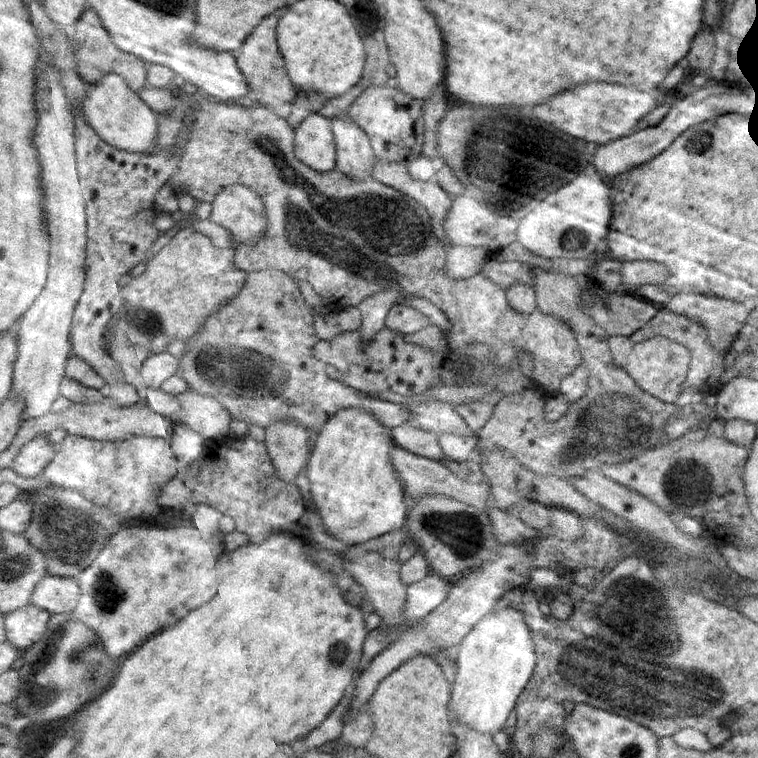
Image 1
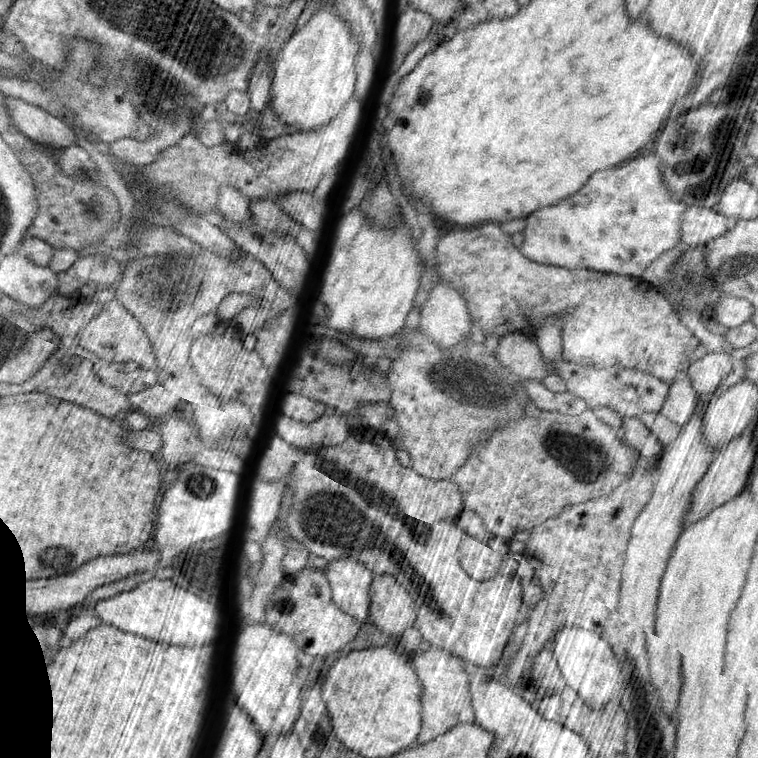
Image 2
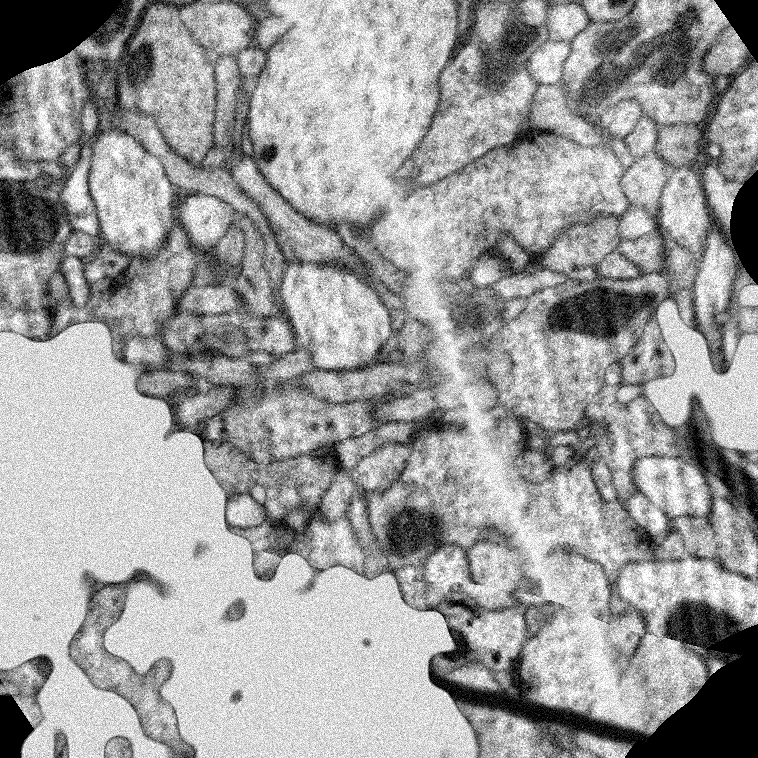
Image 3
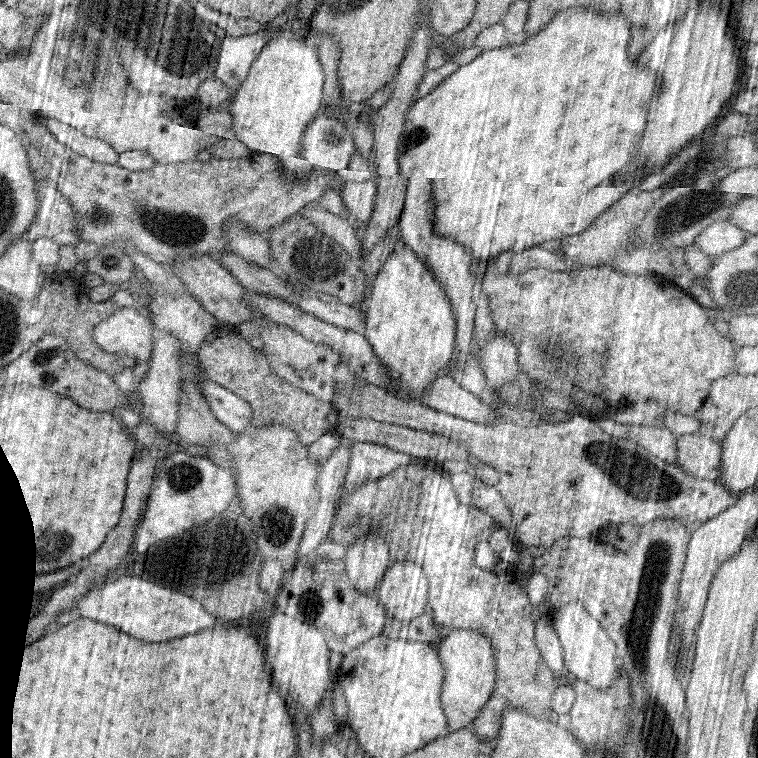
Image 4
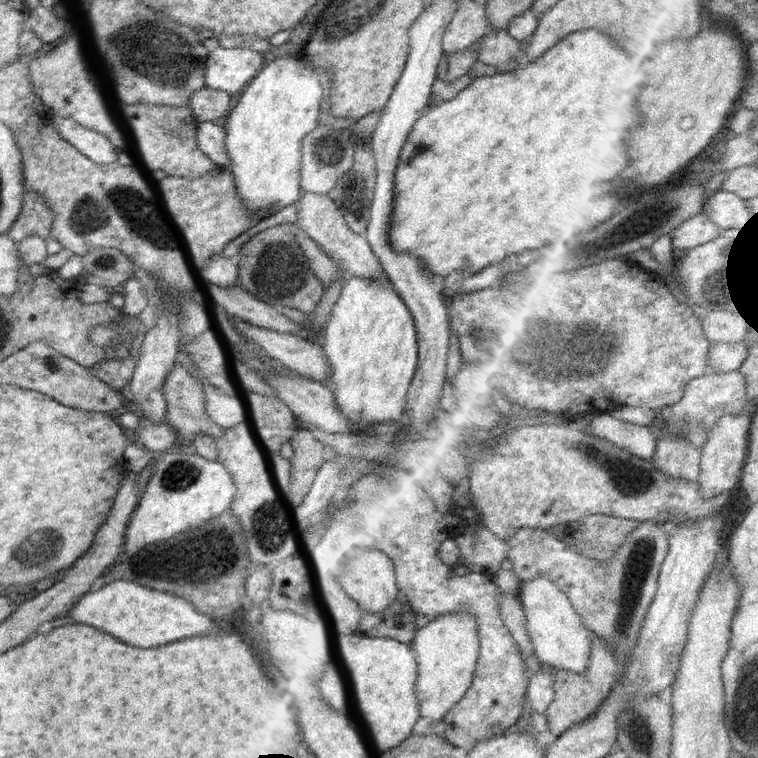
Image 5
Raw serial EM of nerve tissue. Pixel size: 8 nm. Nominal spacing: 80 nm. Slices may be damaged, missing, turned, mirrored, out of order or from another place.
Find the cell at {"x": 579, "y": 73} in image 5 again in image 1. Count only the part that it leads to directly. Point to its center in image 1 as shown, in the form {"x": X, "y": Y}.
{"x": 293, "y": 643}

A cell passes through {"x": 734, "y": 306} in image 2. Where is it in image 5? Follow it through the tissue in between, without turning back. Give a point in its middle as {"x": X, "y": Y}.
{"x": 720, "y": 327}

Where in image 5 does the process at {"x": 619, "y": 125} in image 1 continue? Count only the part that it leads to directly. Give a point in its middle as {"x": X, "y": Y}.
{"x": 141, "y": 617}

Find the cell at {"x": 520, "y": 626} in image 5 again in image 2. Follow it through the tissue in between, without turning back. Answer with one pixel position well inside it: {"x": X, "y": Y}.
{"x": 544, "y": 674}

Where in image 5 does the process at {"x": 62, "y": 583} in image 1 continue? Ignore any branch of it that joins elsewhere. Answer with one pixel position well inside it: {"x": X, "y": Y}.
{"x": 698, "y": 230}

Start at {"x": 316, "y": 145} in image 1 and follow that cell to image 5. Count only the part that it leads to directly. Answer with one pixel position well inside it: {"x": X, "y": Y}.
{"x": 372, "y": 581}

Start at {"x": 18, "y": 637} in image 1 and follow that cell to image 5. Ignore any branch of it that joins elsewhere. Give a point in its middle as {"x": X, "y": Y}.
{"x": 727, "y": 211}

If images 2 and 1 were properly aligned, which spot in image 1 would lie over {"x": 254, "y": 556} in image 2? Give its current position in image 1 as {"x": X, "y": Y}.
{"x": 453, "y": 173}

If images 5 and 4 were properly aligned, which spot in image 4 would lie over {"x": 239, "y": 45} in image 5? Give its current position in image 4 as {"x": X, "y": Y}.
{"x": 237, "y": 32}

